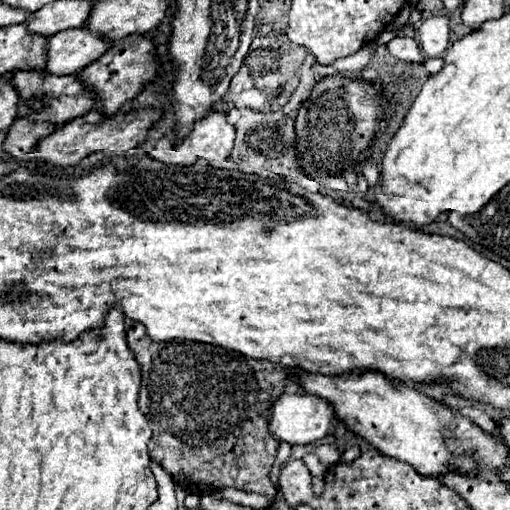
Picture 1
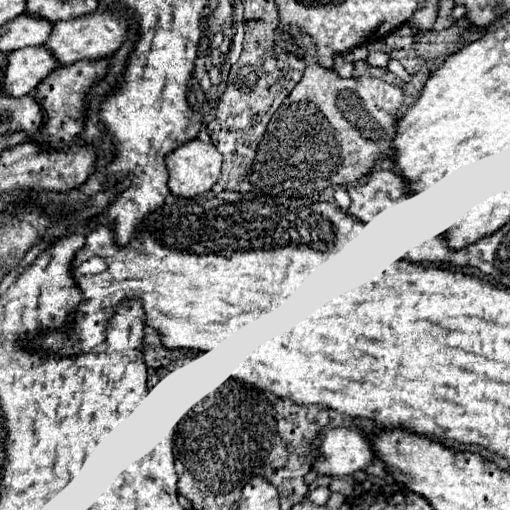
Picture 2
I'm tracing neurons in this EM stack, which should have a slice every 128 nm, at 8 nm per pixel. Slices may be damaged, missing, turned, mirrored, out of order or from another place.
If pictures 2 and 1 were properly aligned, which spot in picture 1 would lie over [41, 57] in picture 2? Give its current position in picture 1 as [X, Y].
[61, 47]

